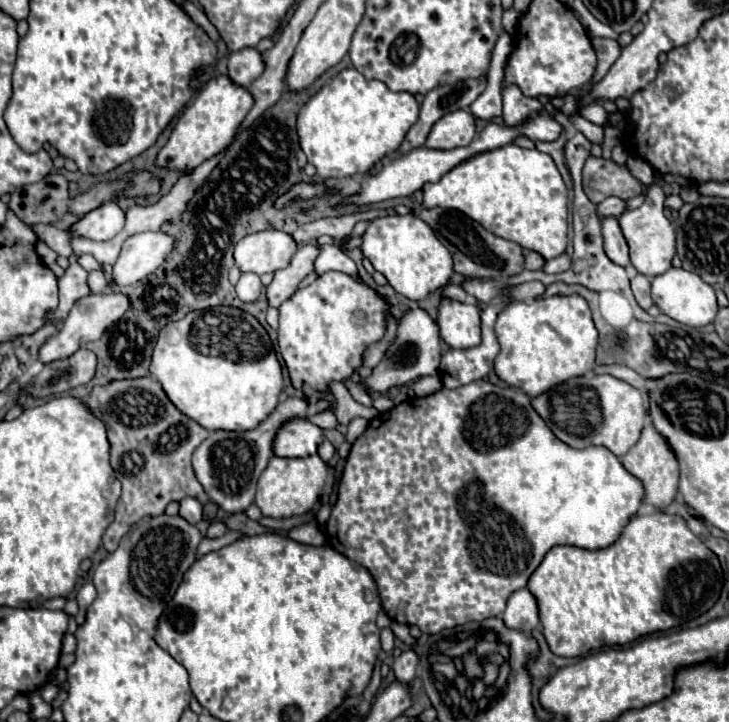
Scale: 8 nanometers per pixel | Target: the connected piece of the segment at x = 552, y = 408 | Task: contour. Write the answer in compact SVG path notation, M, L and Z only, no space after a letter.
M611 375L573 377L531 401L533 409L549 425L555 437L575 449L603 445L617 457L623 457L639 441L645 423L645 405L641 393L629 383Z

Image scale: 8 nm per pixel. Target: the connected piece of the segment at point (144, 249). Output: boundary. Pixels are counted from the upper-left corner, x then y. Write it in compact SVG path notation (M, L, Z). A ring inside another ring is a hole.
M137 233L131 235L113 265L111 279L115 285L127 287L153 273L171 251L173 239L165 233Z

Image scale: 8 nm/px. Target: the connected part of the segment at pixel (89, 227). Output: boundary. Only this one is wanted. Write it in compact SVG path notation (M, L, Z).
M103 203L97 209L85 213L69 227L71 237L87 237L95 241L113 239L125 223L125 213L115 203Z

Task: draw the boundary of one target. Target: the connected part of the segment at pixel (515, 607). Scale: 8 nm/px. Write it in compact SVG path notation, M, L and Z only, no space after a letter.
M519 589L509 597L507 609L503 613L503 623L505 627L521 633L531 633L539 625L537 601L529 589Z

